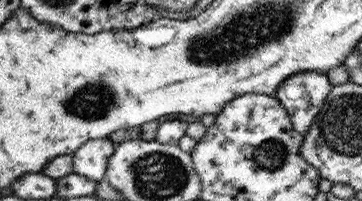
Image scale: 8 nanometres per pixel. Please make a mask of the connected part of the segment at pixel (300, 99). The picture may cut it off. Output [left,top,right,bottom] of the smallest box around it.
[274,71,333,138]

